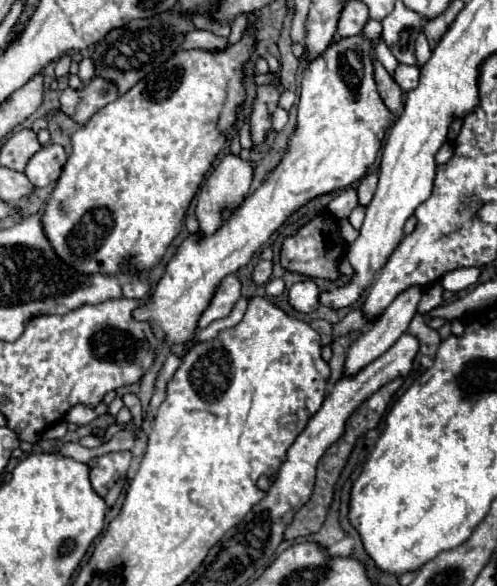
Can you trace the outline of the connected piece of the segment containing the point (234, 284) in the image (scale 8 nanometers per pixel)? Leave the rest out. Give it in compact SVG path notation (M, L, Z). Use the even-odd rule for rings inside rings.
M236 274L226 276L220 282L220 286L218 286L218 290L216 290L210 306L202 314L198 326L200 328L206 328L210 322L214 322L218 318L226 318L232 312L234 304L240 300L240 288L242 288L242 284L240 284L240 280L238 280Z

